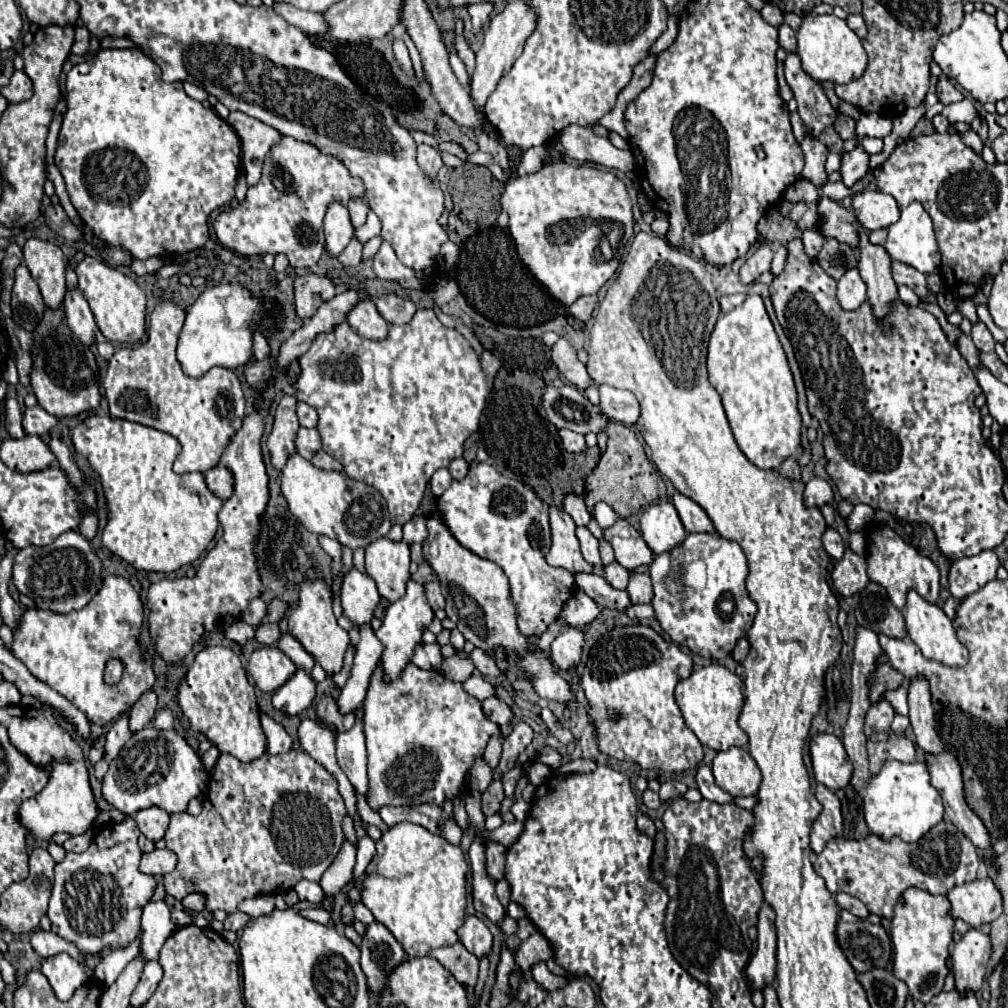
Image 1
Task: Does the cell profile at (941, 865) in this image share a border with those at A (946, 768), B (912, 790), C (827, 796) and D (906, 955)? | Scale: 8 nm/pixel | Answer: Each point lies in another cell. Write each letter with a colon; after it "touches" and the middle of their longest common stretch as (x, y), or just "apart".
A: touches (966, 838)
B: touches (905, 840)
C: touches (826, 843)
D: touches (906, 890)

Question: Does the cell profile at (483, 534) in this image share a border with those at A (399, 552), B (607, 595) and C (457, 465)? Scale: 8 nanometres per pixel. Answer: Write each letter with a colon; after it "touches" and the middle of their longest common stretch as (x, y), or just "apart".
A: apart
B: touches (574, 582)
C: touches (464, 475)

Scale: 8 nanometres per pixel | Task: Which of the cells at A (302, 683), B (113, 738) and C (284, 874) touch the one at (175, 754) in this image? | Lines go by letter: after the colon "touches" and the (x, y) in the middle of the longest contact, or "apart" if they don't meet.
A: apart
B: touches (117, 754)
C: touches (207, 785)

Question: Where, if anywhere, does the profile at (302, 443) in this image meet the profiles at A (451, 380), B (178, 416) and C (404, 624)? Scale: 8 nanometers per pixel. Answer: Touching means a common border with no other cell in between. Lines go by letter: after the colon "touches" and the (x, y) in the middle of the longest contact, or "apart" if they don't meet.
A: touches (320, 437)
B: apart
C: apart

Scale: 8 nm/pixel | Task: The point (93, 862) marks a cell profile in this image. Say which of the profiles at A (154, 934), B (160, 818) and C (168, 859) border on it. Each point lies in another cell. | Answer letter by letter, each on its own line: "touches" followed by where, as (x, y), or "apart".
A: touches (141, 914)
B: touches (137, 825)
C: touches (141, 870)

